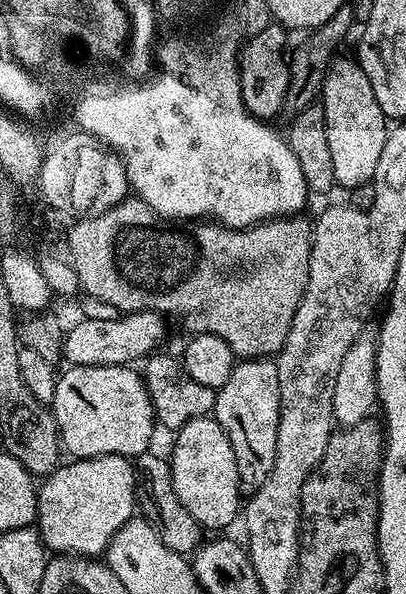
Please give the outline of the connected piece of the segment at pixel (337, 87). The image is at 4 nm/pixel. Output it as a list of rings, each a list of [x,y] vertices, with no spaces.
[[[342,56],[336,57],[331,65],[327,67],[327,79],[323,82],[323,89],[321,91],[321,105],[323,108],[323,115],[325,116],[325,128],[327,129],[327,139],[329,140],[329,156],[333,156],[333,176],[335,177],[335,186],[341,188],[344,186],[344,191],[351,191],[361,184],[372,181],[377,172],[377,160],[381,160],[381,148],[385,148],[385,140],[387,139],[387,132],[389,129],[389,119],[382,114],[382,110],[377,99],[373,94],[373,84],[369,84],[369,76],[365,76],[365,72],[360,68],[358,61],[352,60]]]

